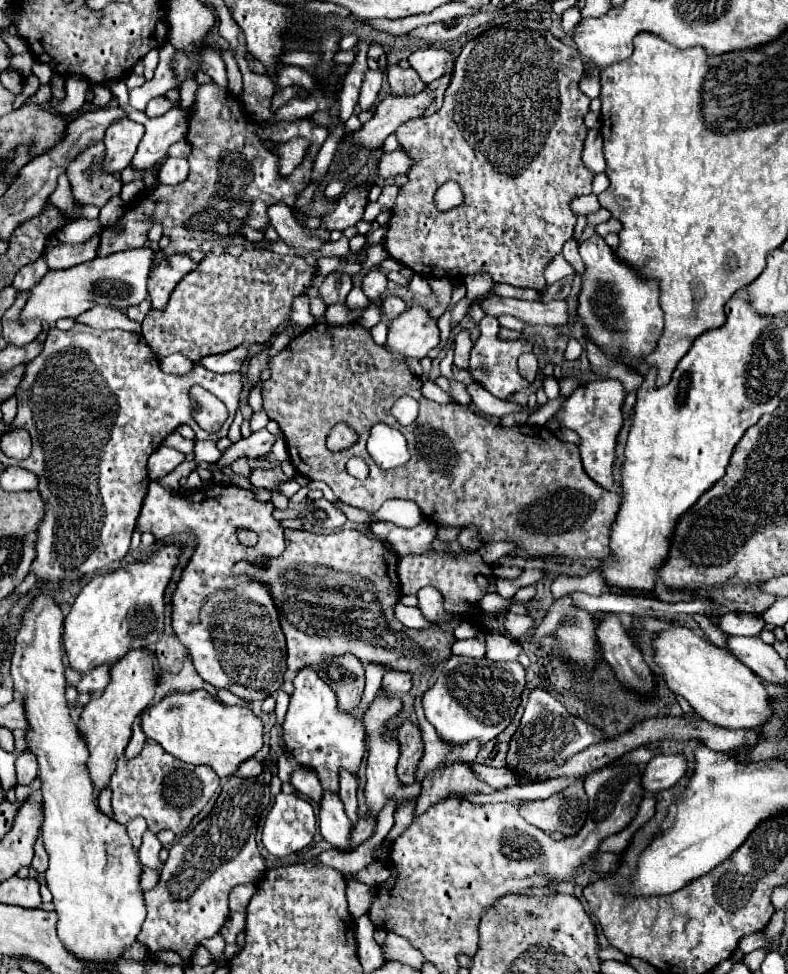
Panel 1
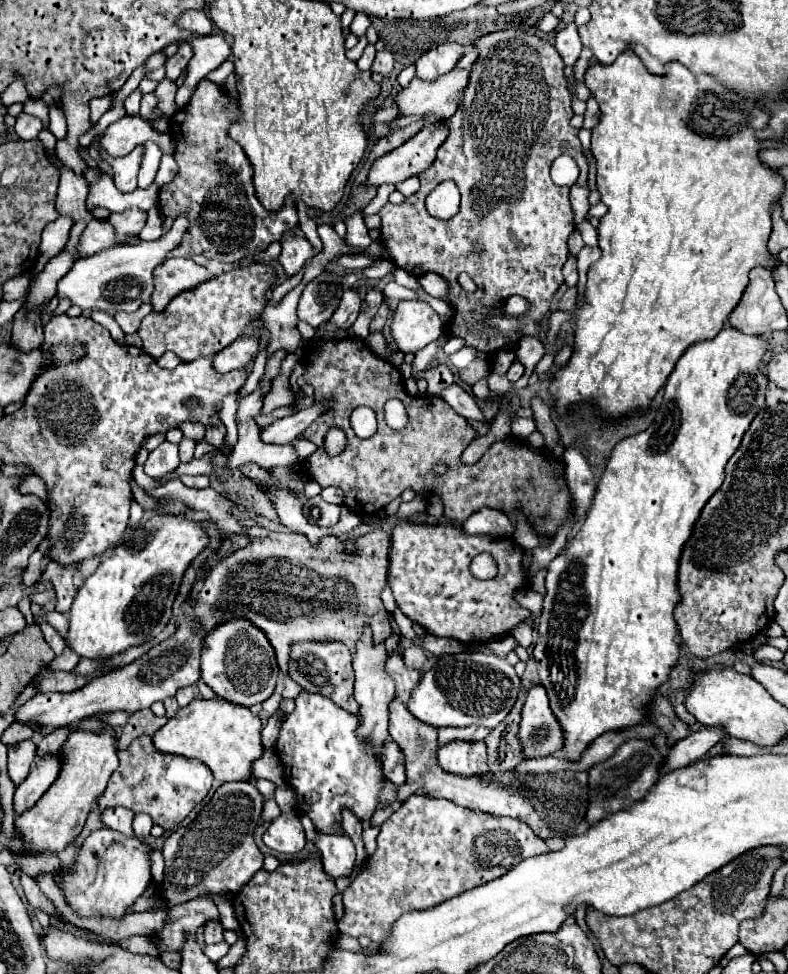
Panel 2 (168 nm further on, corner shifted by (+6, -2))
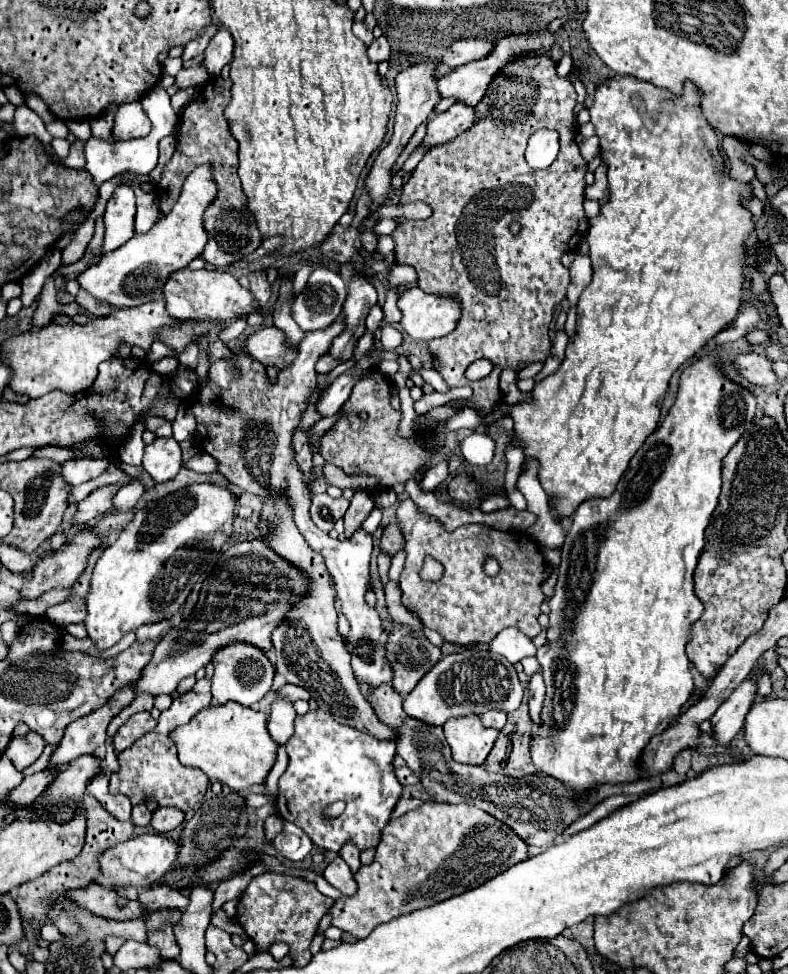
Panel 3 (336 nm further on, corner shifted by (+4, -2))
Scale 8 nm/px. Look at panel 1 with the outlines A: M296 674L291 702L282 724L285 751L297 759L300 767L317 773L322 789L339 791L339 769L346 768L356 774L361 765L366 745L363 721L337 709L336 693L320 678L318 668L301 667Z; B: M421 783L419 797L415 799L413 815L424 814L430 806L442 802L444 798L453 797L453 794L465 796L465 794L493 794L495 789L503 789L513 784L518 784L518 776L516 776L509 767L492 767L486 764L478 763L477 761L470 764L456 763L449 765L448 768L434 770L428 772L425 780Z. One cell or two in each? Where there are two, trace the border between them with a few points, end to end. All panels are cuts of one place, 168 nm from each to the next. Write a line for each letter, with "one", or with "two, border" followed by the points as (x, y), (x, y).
A: one
B: two, border (468, 764), (468, 768), (478, 778), (494, 789)

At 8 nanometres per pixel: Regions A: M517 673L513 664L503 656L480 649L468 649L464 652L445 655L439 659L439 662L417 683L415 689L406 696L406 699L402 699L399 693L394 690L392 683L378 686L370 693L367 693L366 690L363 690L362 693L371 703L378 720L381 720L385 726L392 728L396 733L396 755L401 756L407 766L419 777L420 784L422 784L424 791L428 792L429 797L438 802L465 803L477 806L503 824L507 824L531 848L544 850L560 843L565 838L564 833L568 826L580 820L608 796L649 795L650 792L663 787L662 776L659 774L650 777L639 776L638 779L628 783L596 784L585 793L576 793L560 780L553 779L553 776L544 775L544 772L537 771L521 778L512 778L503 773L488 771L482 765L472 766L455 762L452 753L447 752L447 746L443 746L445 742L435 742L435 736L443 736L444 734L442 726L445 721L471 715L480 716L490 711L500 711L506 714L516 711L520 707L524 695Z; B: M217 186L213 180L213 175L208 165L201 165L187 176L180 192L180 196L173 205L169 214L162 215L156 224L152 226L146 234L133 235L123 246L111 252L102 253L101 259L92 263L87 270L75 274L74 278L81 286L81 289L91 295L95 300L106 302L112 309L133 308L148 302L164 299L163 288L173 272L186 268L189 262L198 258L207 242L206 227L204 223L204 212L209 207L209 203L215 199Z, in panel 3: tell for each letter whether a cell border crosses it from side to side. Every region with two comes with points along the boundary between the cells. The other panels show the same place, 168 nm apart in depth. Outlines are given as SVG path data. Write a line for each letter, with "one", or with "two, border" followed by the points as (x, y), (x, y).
A: two, border (404, 699), (402, 701), (402, 709), (408, 715), (426, 723), (441, 726)
B: one

